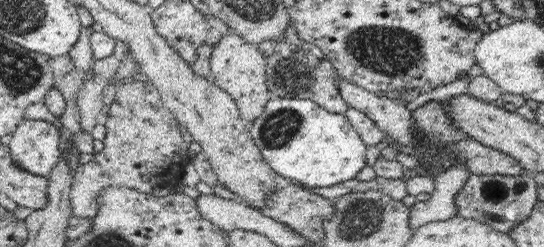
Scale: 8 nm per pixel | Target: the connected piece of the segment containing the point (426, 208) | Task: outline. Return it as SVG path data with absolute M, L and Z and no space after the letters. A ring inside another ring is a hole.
M466 164L445 169L434 178L435 189L428 201L416 201L410 207L410 226L418 228L430 222L448 220L457 214L454 195L471 177L470 167Z

